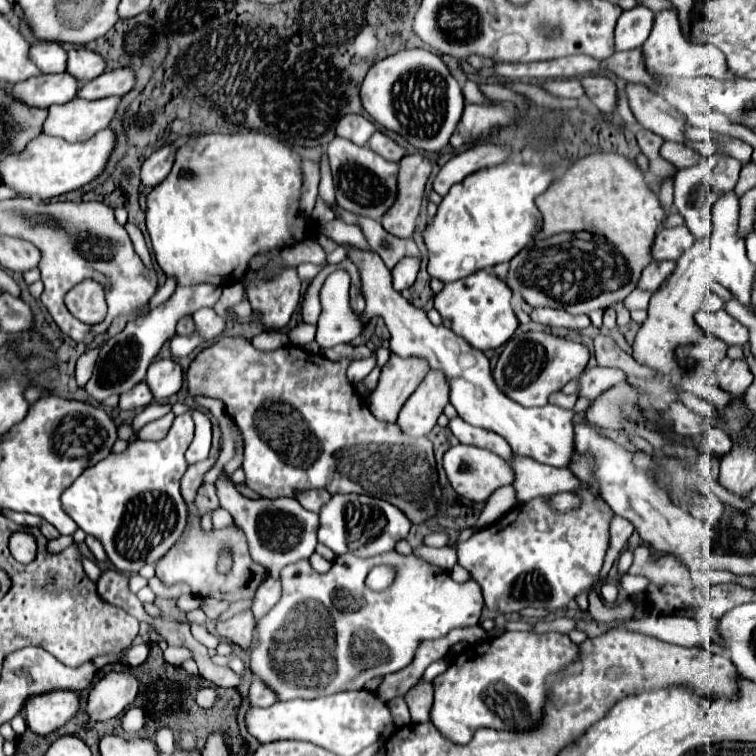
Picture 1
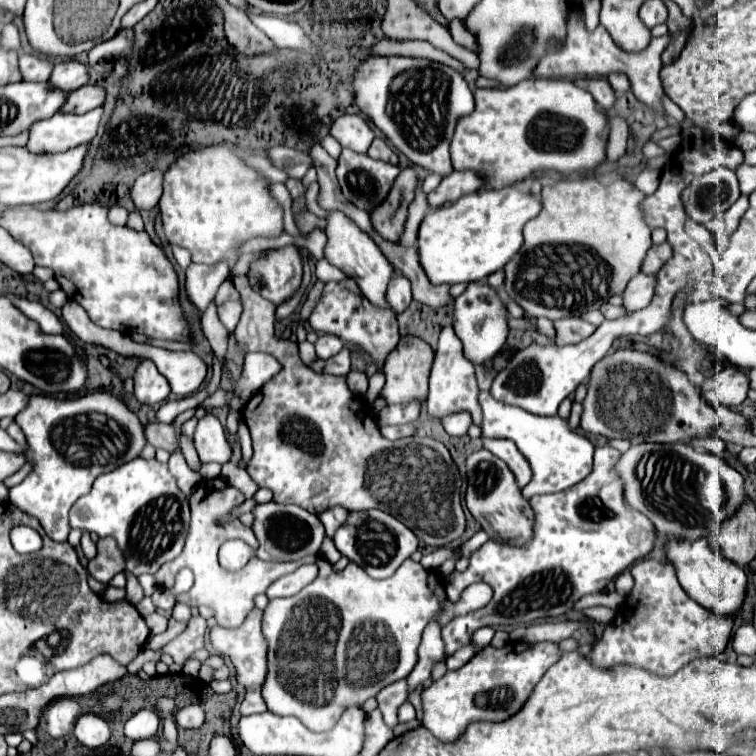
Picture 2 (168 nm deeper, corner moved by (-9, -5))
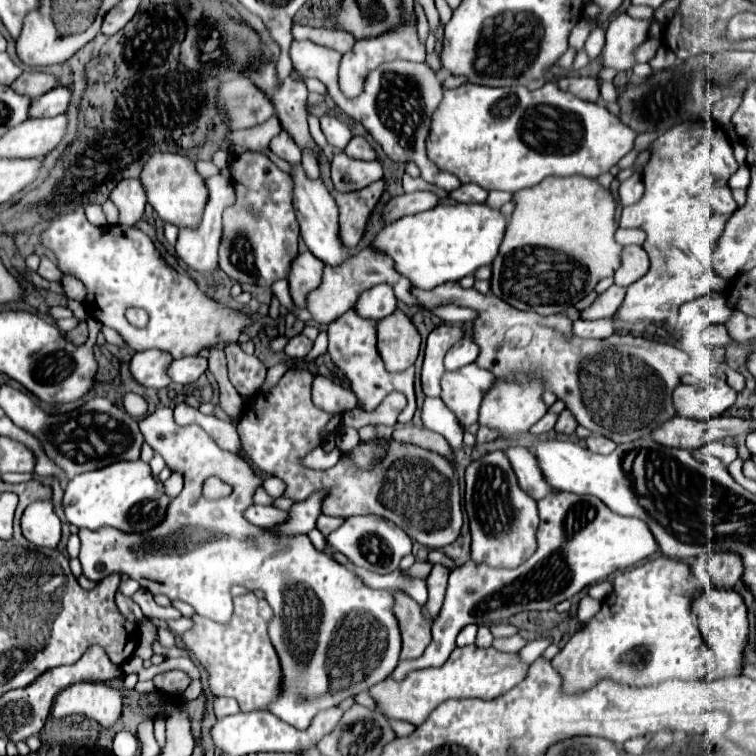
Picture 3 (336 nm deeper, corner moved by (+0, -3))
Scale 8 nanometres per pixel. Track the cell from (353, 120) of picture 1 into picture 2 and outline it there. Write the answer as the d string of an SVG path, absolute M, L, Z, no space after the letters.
M342 115L330 127L330 135L340 141L342 147L348 147L356 153L366 153L374 133L360 115Z

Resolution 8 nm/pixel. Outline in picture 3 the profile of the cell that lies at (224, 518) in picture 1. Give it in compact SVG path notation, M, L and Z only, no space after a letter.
M251 505L251 507L245 511L245 519L247 519L251 525L257 525L257 527L277 525L277 523L281 523L285 517L287 517L285 511L275 509L275 507L265 507L265 505Z

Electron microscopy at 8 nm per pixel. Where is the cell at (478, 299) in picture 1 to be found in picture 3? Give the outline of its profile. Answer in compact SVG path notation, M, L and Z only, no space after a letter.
M465 335L465 337L463 337L461 341L457 341L457 345L453 345L453 347L449 349L449 353L445 355L445 369L447 369L447 371L455 371L455 369L459 369L459 367L463 367L463 365L469 365L469 363L473 363L473 361L477 359L477 355L479 355L479 347L475 345L473 337Z

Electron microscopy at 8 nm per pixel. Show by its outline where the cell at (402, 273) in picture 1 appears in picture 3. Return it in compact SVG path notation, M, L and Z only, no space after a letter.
M381 283L381 285L375 285L373 289L367 289L365 293L361 293L355 303L355 309L361 317L383 319L397 309L397 303L399 301L393 293L393 287Z

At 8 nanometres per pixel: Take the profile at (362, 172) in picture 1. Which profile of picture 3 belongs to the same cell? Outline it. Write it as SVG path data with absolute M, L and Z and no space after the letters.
M337 153L331 161L331 181L339 193L359 191L381 177L383 169L379 161L359 161L345 153Z

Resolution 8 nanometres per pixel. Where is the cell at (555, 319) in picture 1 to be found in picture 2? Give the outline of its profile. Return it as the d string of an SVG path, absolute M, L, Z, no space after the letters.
M568 317L568 319L560 319L558 323L554 323L556 327L556 343L558 345L570 345L570 343L578 343L586 337L590 337L596 327L592 323L580 321L576 317Z

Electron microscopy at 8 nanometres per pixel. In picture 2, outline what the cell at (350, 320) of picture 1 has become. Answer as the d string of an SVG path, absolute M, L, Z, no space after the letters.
M320 335L318 341L314 343L316 355L318 355L320 359L330 359L332 355L336 355L336 353L342 349L342 345L344 345L344 343L342 343L338 337L334 337L334 335Z

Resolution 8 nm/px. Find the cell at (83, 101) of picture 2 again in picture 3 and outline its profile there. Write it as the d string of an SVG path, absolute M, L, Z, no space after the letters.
M55 87L53 91L45 93L43 97L35 99L29 109L29 117L55 117L67 111L71 101L71 91L67 87Z

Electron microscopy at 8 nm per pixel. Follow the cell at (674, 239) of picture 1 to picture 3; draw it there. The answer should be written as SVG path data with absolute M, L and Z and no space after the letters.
M629 245L623 249L623 263L615 273L615 283L629 287L649 271L649 257L641 245Z

